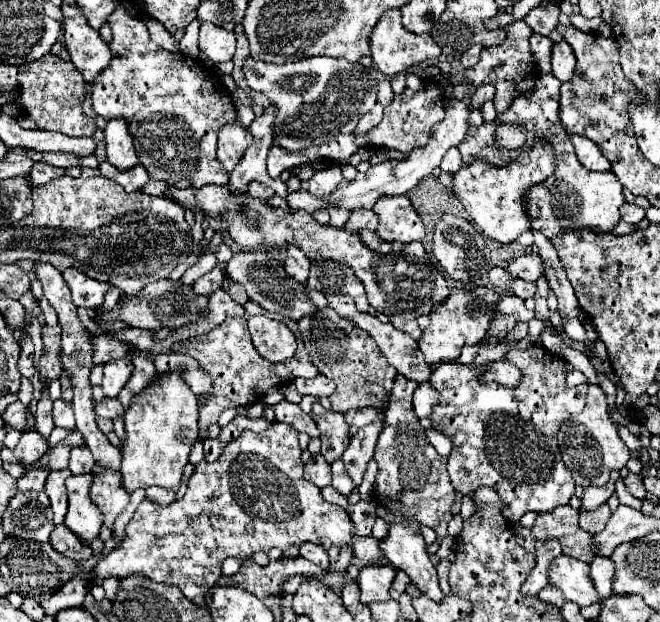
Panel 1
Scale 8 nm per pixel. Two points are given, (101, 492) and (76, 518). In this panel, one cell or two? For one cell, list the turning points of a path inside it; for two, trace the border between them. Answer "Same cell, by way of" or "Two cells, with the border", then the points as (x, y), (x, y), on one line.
Two cells, with the border (92, 473), (94, 475), (94, 481), (91, 487), (91, 497), (92, 500), (98, 505), (98, 508), (100, 508), (100, 510), (104, 513), (103, 527)

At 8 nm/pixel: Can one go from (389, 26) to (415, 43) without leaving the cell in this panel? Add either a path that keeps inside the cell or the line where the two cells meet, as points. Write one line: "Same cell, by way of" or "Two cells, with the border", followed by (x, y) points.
Same cell, by way of (402, 36)

